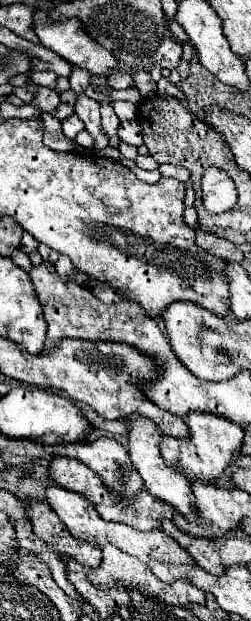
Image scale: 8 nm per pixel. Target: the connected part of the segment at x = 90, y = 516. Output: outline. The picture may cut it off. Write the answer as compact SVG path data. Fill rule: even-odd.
M50 485L48 487L48 505L56 511L56 515L64 521L64 525L68 527L68 531L72 533L72 537L82 539L86 543L104 547L106 543L116 545L120 551L126 551L134 557L138 557L142 563L148 561L164 561L164 563L180 563L180 565L194 565L194 559L164 531L138 531L134 527L128 527L124 523L116 523L116 521L104 521L100 519L100 515L96 515L96 509L92 507L92 503L88 503L88 499L84 499L82 495L76 495L72 491L64 491L62 487Z

